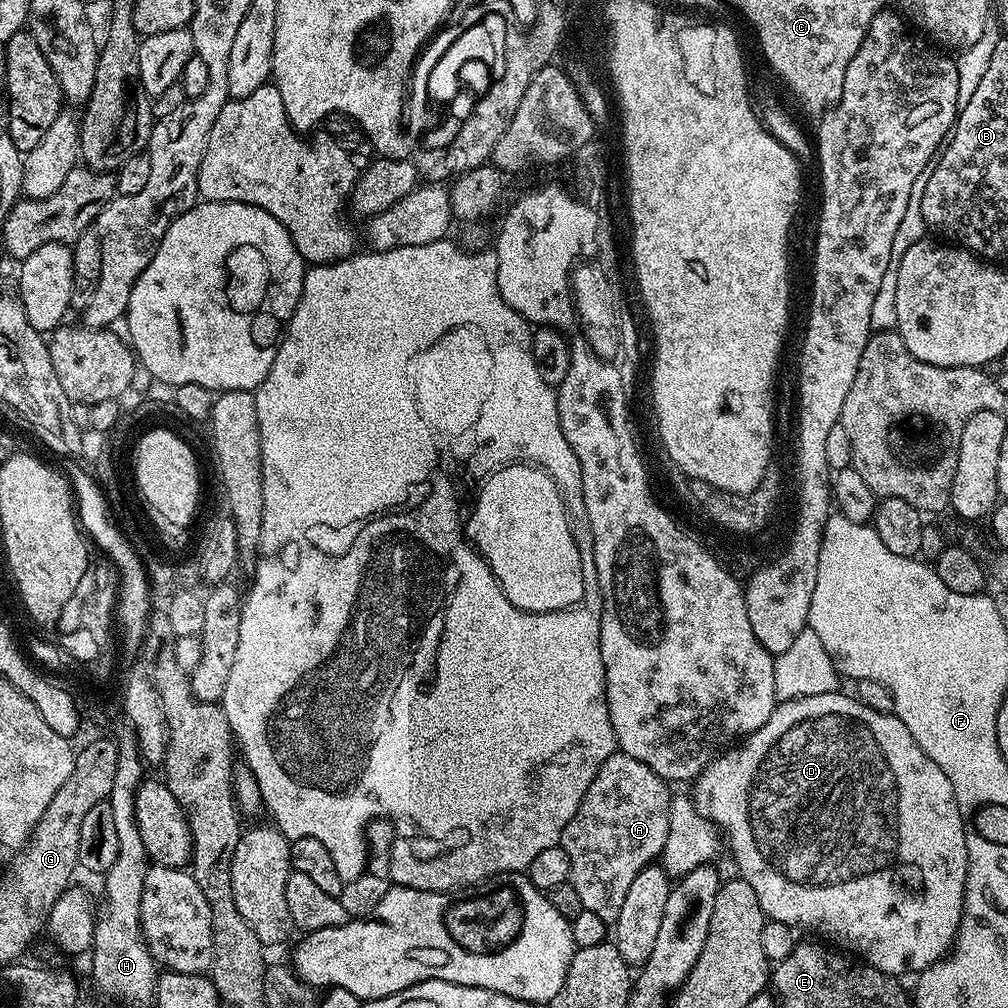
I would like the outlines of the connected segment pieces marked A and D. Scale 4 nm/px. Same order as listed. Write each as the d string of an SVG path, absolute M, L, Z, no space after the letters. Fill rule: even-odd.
M617 750L610 758L606 758L606 762L602 762L574 818L566 822L566 830L562 830L559 842L559 847L566 850L566 858L570 860L568 883L578 890L578 898L582 898L585 912L598 914L598 918L614 922L622 911L626 890L630 890L634 877L663 853L666 834L670 830L674 795L673 789L668 788L671 788L669 781L654 774L646 762L638 762L638 758L630 758L625 752Z
M844 690L799 696L777 703L770 718L766 718L757 732L750 733L735 746L721 752L711 764L700 771L694 787L696 789L691 789L690 795L696 808L722 833L726 848L732 851L732 856L736 859L736 868L740 871L737 872L739 879L754 886L754 894L758 894L758 902L767 919L786 922L797 929L809 928L810 931L825 936L820 938L829 945L847 950L864 963L873 964L878 970L897 978L903 977L903 972L923 972L931 964L943 960L955 945L956 932L964 913L968 869L966 838L969 833L964 829L964 820L960 817L960 803L956 800L954 790L950 790L950 778L942 774L942 766L938 766L938 762L934 762L934 758L930 758L926 750L918 746L918 742L914 742L914 734L910 734L892 712L874 710L856 699L855 695L848 693L847 696Z

